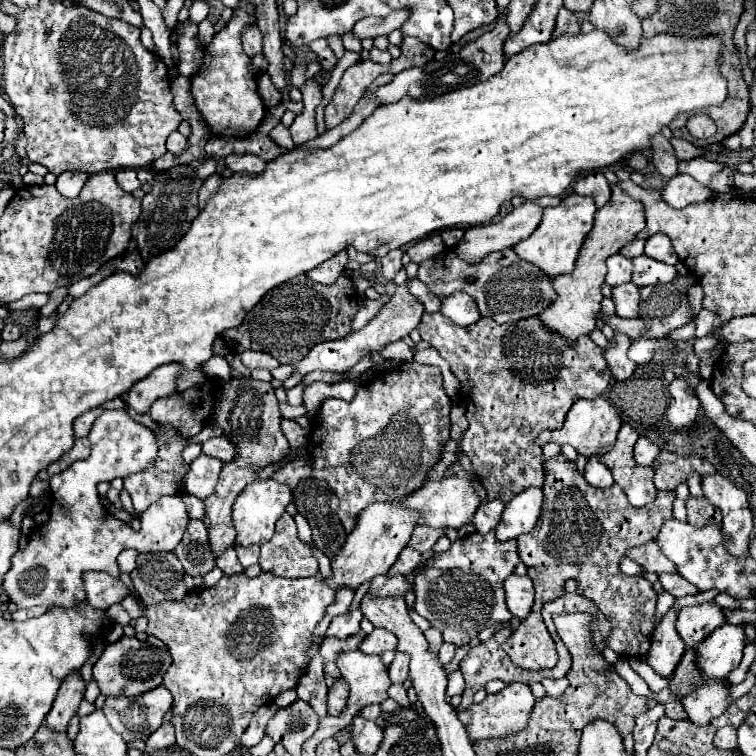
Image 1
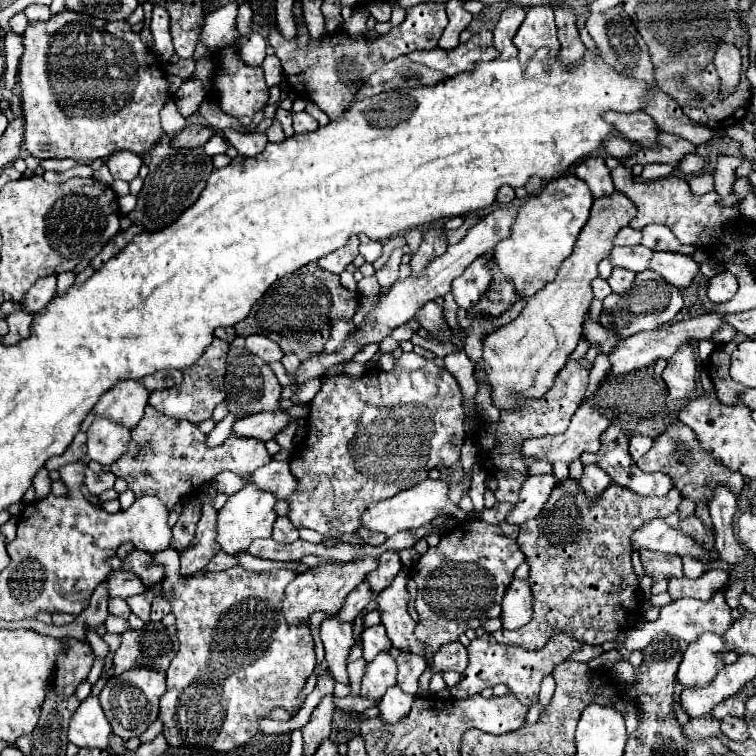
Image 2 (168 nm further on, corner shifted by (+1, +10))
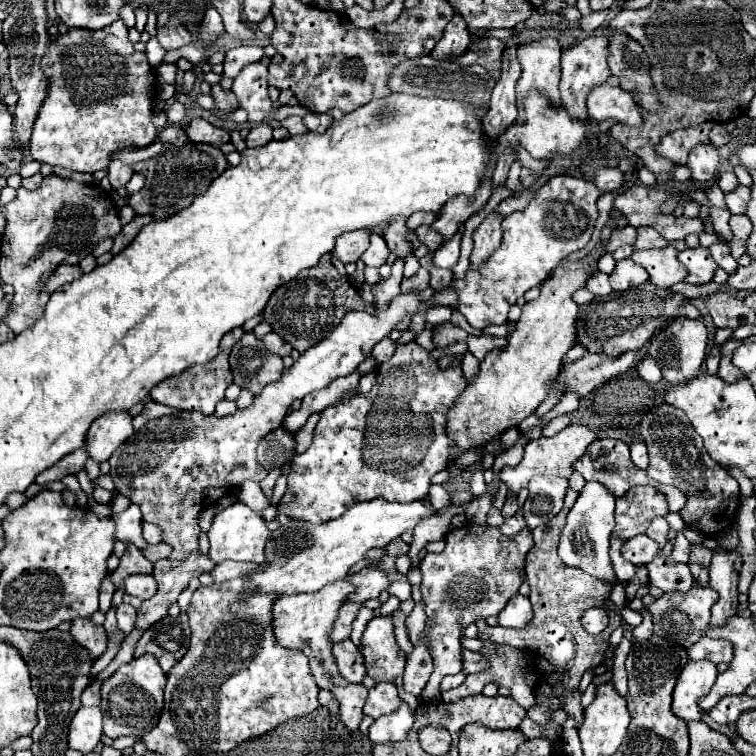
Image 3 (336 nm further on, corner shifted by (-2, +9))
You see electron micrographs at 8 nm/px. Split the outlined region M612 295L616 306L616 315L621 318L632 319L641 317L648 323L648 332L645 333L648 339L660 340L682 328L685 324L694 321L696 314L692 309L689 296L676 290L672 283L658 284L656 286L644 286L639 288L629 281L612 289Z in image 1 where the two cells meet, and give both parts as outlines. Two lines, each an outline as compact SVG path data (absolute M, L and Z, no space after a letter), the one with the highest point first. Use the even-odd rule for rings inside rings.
M629 281L612 289L612 295L616 306L616 315L621 318L632 319L640 317L639 305L641 305L640 288Z
M672 283L644 286L640 294L639 315L648 323L648 339L663 339L696 317L689 296L677 291Z

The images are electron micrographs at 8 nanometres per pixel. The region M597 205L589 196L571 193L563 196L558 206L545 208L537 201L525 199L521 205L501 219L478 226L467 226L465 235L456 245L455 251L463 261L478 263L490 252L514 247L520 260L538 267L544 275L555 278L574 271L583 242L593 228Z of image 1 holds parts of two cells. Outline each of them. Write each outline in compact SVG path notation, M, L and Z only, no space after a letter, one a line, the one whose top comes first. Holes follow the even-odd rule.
M576 193L563 196L558 206L545 208L535 232L526 240L520 240L515 244L516 255L520 260L527 260L527 263L538 267L544 275L549 275L551 278L573 272L583 242L593 228L596 212L595 200L589 196L579 196Z
M525 199L525 202L514 207L513 211L508 212L504 218L496 218L494 221L483 225L467 226L465 235L463 235L459 244L456 245L455 251L460 258L463 258L463 261L475 264L482 260L485 255L490 254L490 252L515 247L515 244L520 242L520 240L526 240L528 236L535 232L542 220L544 210L545 207L537 201Z

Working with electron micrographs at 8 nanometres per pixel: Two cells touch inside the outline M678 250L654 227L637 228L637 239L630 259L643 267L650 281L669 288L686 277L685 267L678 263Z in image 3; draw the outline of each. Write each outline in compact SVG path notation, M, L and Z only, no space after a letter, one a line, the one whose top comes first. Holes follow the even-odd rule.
M639 227L637 228L637 239L634 244L634 249L647 250L653 248L665 248L670 245L660 231L654 227Z
M668 245L665 248L634 249L630 259L647 271L650 281L669 288L686 277L685 267L678 263L677 255L678 250Z

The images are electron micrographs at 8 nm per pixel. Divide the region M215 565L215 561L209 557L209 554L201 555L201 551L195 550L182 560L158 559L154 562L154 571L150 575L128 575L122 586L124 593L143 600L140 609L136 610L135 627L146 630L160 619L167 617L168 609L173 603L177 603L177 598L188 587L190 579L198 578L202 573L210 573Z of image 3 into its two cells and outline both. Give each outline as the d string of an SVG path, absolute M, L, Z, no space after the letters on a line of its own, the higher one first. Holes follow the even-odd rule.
M195 550L186 556L186 559L172 560L170 558L158 559L154 562L153 578L156 579L157 589L150 599L143 600L140 609L136 610L135 627L146 630L151 625L157 623L160 619L168 616L168 609L177 603L177 598L188 587L190 579L198 578L202 573L210 573L216 563L208 555L201 555L201 551Z
M153 574L128 575L122 586L125 594L142 600L150 599L155 594L157 587L158 585L156 579L153 578Z

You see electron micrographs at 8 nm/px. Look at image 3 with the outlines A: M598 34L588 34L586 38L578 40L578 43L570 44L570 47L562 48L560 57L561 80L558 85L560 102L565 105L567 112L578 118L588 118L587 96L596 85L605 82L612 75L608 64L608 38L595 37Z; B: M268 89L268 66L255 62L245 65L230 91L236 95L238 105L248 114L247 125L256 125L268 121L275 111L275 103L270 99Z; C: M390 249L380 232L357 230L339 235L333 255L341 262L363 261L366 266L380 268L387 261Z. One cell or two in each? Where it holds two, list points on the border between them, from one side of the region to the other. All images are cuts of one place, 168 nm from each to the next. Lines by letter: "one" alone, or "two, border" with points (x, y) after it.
A: one
B: one
C: two, border (372, 232), (369, 235), (368, 247), (360, 255), (360, 259)

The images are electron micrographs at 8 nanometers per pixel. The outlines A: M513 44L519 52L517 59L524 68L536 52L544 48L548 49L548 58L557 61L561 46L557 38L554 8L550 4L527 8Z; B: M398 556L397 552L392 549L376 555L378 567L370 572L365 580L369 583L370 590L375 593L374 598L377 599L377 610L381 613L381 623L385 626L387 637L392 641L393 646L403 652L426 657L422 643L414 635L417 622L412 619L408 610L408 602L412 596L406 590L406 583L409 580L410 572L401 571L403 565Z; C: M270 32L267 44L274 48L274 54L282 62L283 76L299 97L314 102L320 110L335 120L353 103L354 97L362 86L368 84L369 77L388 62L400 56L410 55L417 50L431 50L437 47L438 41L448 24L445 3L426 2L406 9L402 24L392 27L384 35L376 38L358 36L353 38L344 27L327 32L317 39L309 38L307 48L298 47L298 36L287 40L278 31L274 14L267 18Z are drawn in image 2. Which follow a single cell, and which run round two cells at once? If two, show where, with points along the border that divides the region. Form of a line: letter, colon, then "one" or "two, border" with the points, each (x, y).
A: one
B: two, border (401, 571), (388, 586), (375, 595)
C: one

